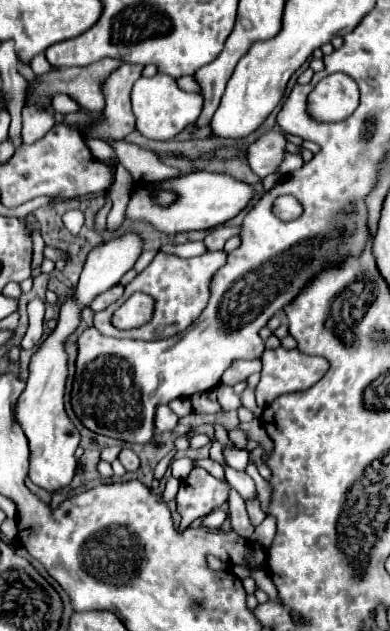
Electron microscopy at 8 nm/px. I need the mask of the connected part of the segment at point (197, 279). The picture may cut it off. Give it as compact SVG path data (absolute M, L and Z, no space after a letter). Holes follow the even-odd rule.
M216 251L216 253L206 253L200 257L190 257L190 259L180 259L174 255L166 255L166 253L158 253L154 257L154 261L136 275L134 281L130 281L124 287L124 295L112 303L108 309L100 311L94 315L94 327L102 333L102 335L110 335L110 337L126 337L126 339L166 339L166 337L174 337L178 333L182 333L186 327L190 327L190 323L194 323L202 309L206 309L208 299L210 299L210 281L214 277L214 273L226 263L226 253L224 251ZM132 293L146 293L154 299L154 317L136 329L116 329L112 325L112 315L114 311L132 295Z

